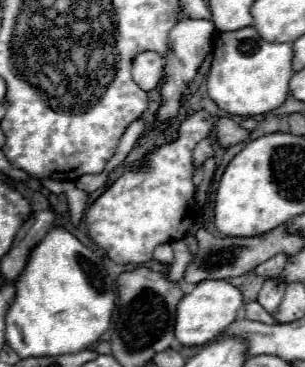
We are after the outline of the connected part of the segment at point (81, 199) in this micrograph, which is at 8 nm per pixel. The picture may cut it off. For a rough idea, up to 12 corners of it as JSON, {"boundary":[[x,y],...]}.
{"boundary":[[41,179],[49,191],[64,193],[77,225],[89,205],[89,193],[71,181]]}

